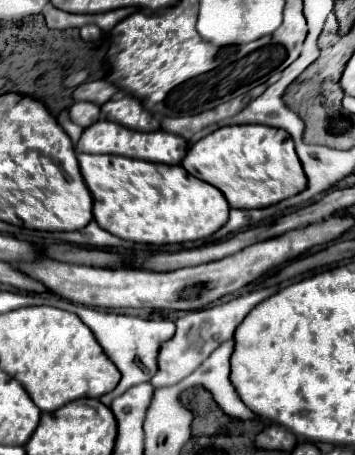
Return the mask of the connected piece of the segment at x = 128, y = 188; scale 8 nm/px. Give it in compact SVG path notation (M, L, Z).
M77 155L85 185L93 195L93 217L101 229L135 243L181 243L211 237L229 219L229 205L213 185L189 175L183 167L135 161L119 155Z

